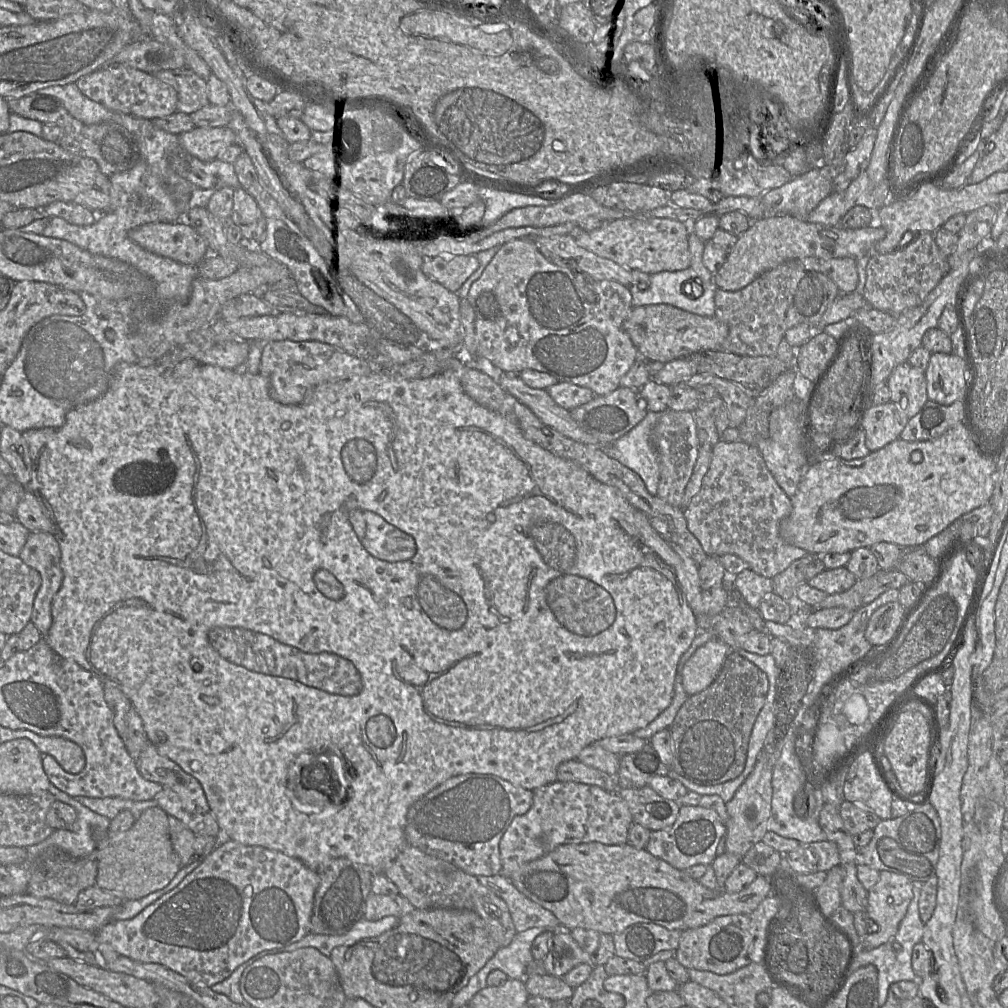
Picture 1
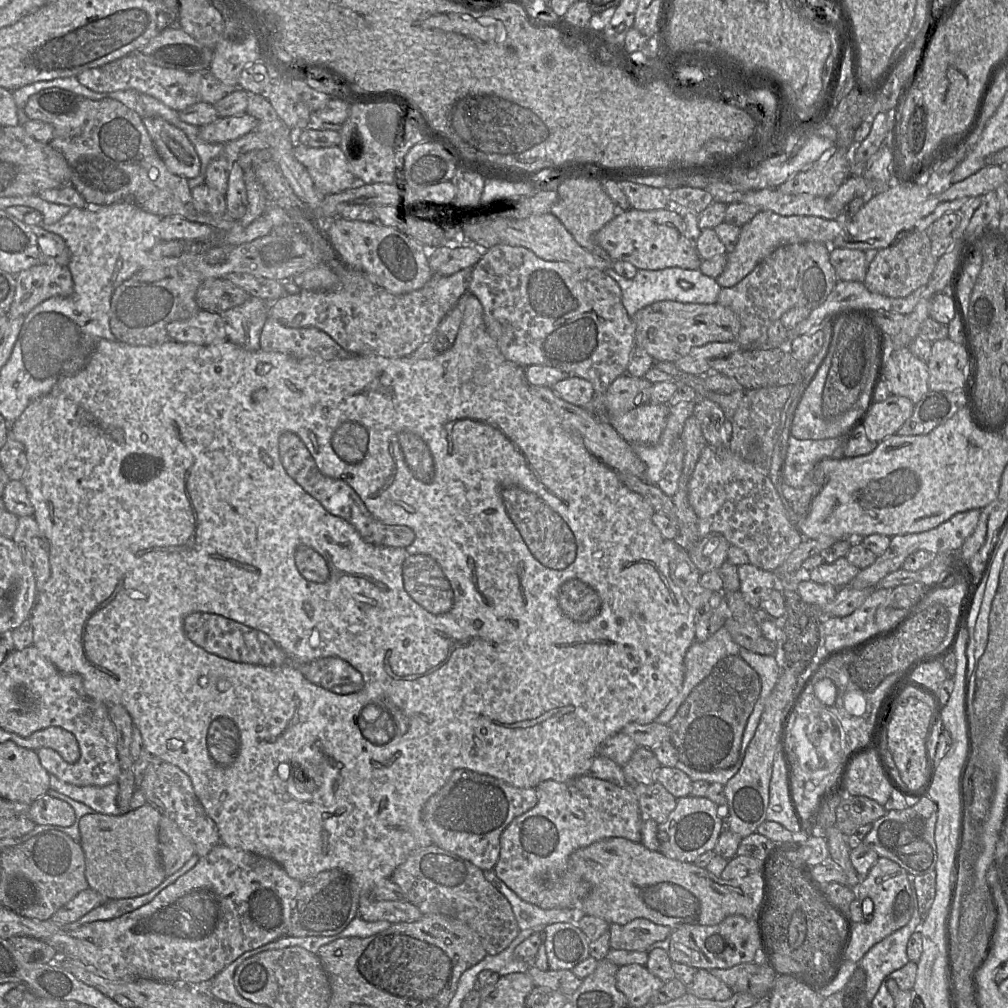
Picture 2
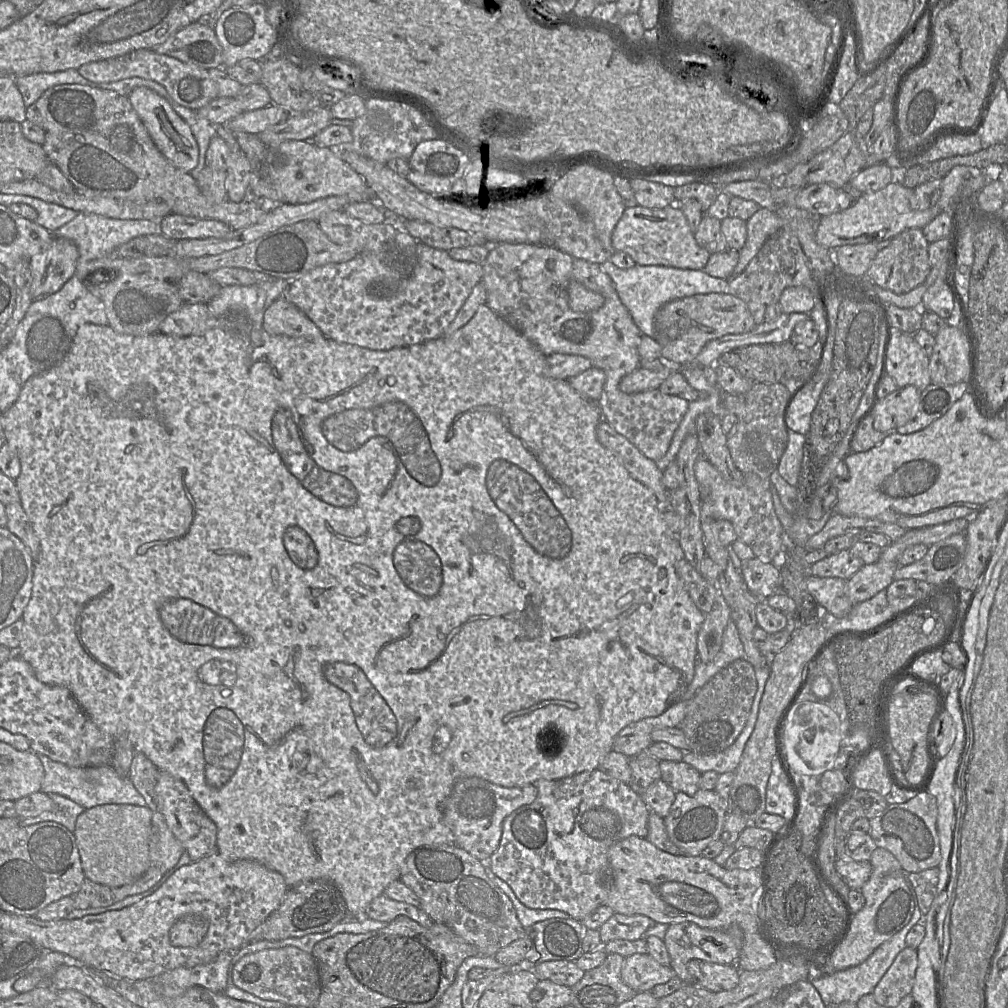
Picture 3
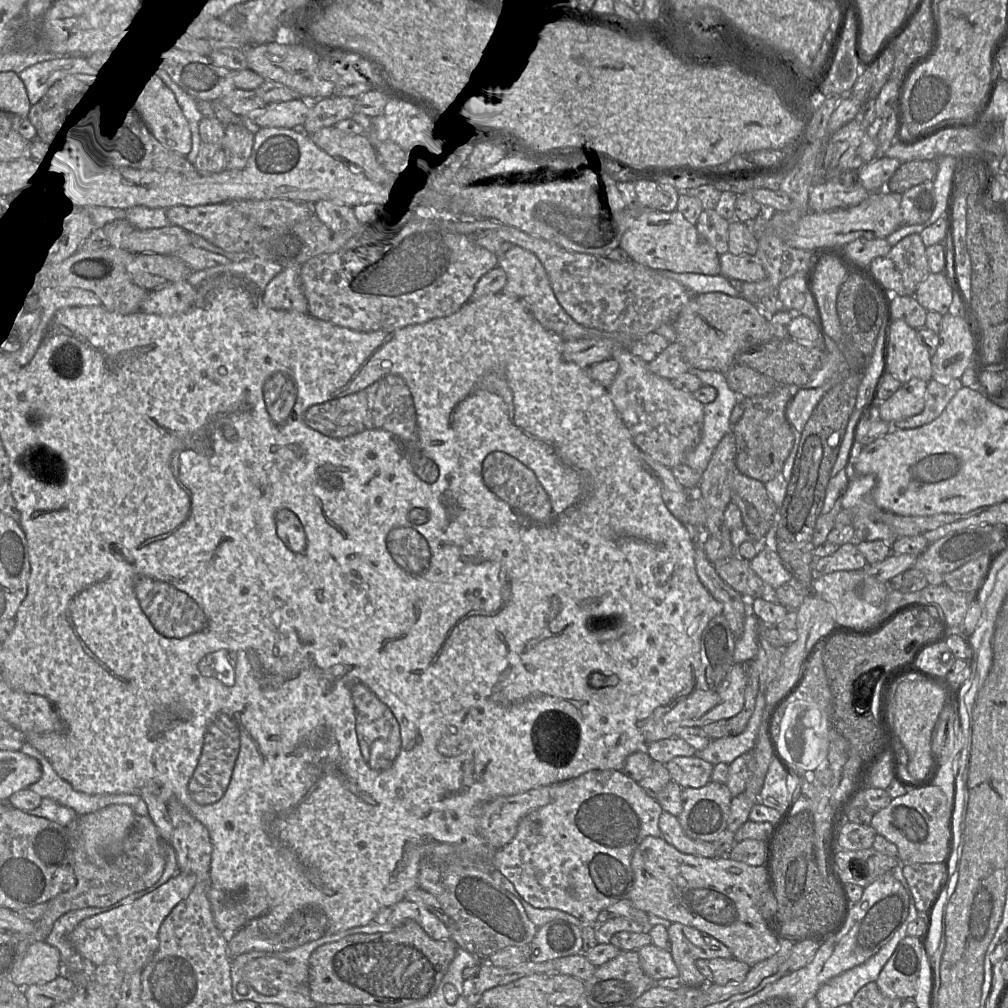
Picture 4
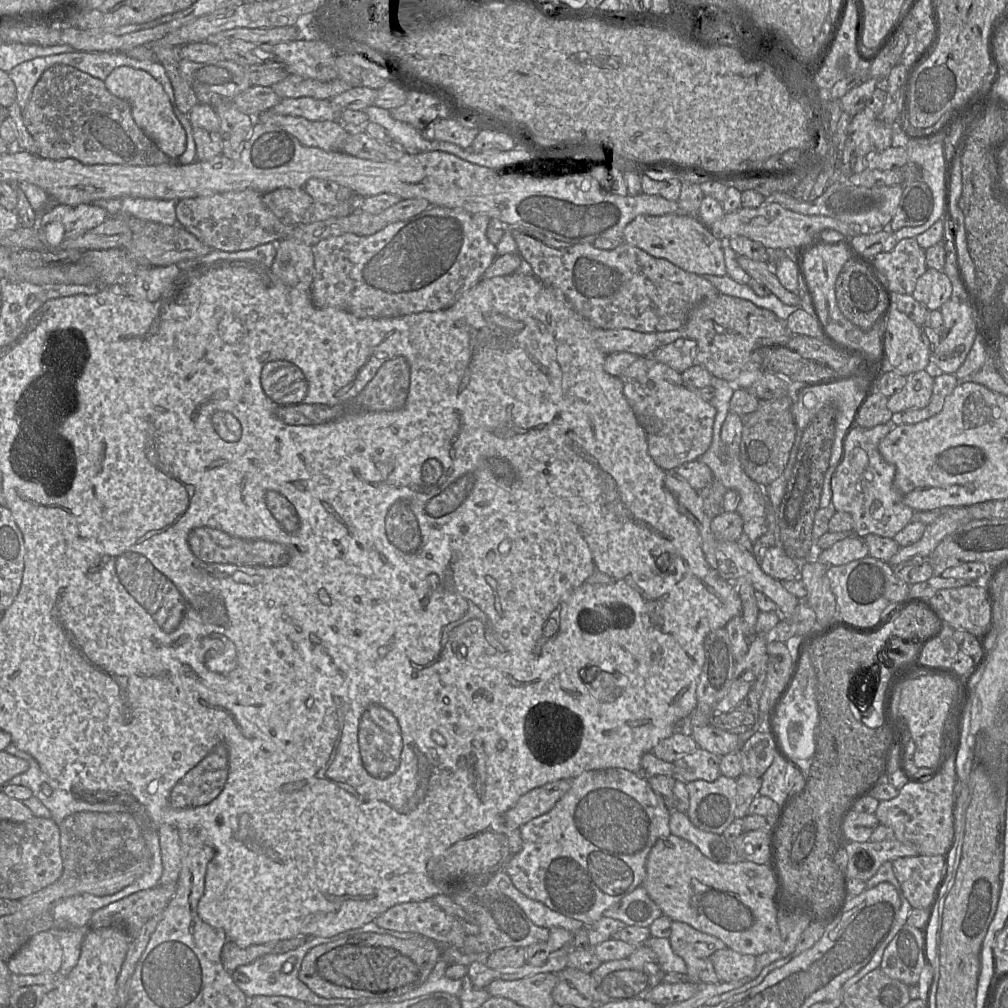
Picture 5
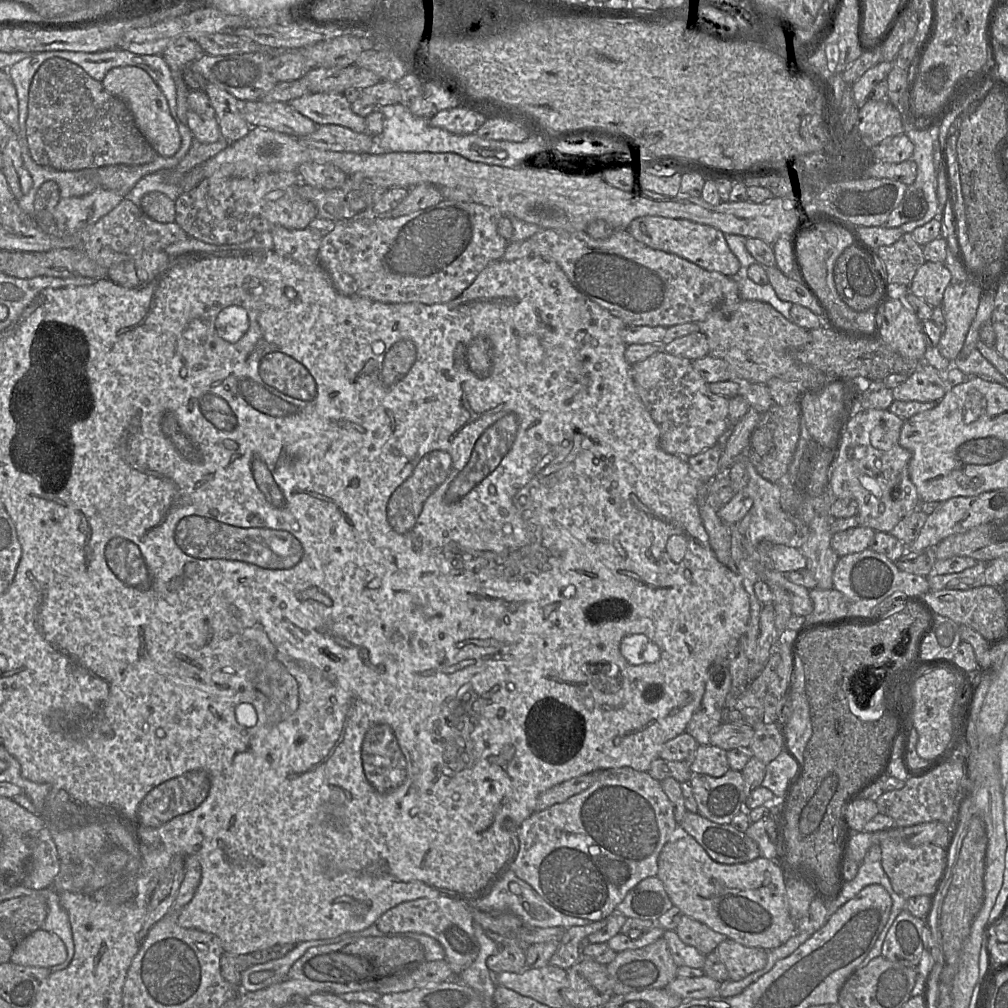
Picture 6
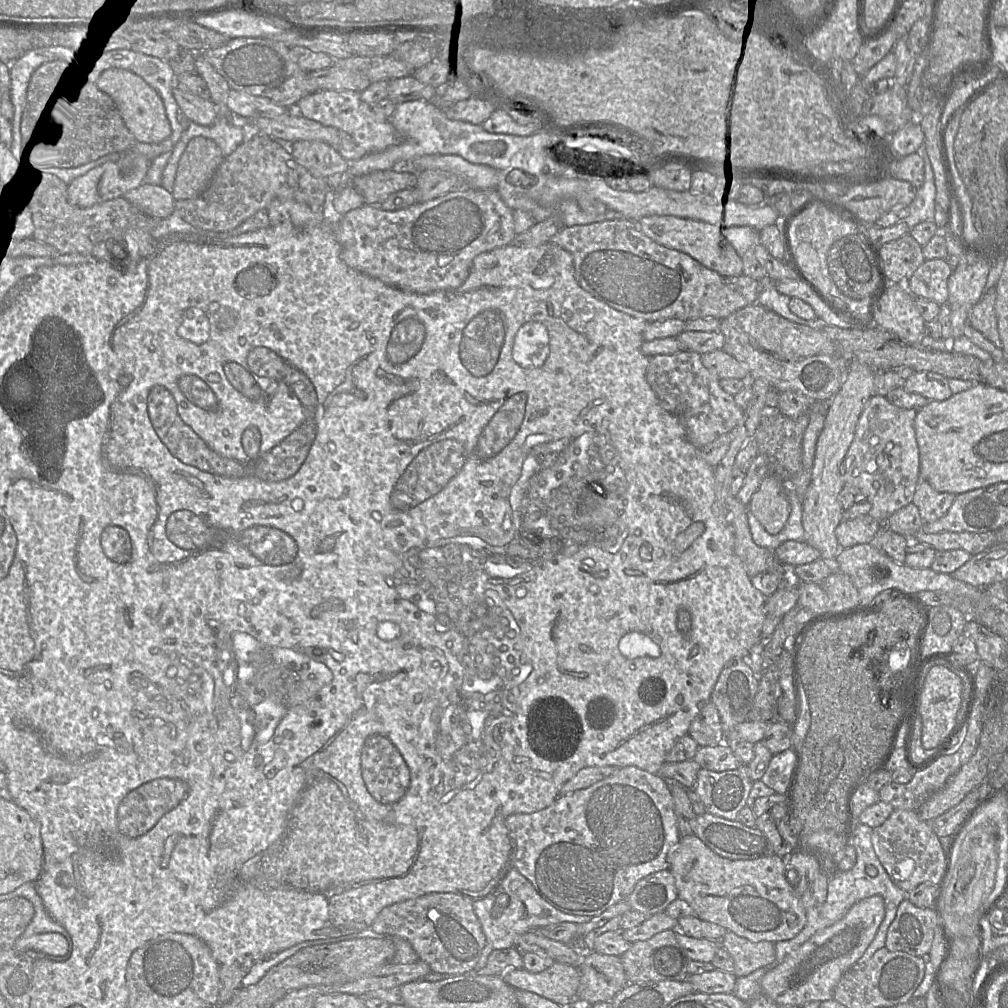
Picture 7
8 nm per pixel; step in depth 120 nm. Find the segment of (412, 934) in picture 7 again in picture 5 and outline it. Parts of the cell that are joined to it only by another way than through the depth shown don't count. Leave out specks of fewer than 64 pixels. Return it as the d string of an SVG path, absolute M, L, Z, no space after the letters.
M431 899L397 904L374 922L380 928L419 934L459 950L463 948L467 937L461 922Z

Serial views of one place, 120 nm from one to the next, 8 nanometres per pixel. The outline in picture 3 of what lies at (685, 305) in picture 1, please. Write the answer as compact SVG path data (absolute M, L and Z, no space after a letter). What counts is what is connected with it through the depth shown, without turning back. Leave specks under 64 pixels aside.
M610 260L600 265L601 269L610 276L621 302L628 309L641 334L651 338L654 338L655 314L665 303L697 294L729 294L728 279L712 277L704 270L639 264L635 264L629 269L622 269Z

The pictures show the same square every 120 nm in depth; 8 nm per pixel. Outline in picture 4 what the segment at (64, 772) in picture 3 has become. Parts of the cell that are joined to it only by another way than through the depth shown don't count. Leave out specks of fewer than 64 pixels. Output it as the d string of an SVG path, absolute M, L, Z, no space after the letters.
M25 742L20 751L33 757L41 765L41 778L29 788L42 798L50 798L60 805L73 809L78 816L95 812L109 805L128 805L136 815L147 816L145 801L137 793L89 795L76 791L53 769L48 759L31 744Z

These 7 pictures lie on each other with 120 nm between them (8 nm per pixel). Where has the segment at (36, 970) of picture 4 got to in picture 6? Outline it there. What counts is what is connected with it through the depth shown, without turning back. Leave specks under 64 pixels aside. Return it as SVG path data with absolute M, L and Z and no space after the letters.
M37 930L13 950L10 962L22 966L51 968L66 959L62 940L52 932Z

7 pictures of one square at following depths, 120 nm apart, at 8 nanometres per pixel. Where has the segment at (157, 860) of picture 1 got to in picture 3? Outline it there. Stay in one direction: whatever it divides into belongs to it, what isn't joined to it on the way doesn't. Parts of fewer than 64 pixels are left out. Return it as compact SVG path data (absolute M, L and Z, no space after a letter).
M105 804L86 809L76 820L74 836L85 878L110 887L138 880L149 867L153 811L130 804Z

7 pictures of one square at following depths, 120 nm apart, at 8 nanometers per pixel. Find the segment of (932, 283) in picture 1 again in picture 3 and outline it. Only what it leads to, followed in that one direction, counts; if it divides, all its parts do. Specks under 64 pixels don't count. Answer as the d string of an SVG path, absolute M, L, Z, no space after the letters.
M910 228L901 232L892 238L887 247L878 251L869 265L866 277L879 287L897 294L911 291L925 281L931 270L928 244L922 229Z

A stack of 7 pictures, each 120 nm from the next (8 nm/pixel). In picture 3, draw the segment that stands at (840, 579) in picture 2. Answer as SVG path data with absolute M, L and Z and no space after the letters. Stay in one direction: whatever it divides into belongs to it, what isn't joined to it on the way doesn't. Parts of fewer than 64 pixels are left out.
M849 549L842 550L812 564L809 574L822 578L841 578L848 580L864 564Z

